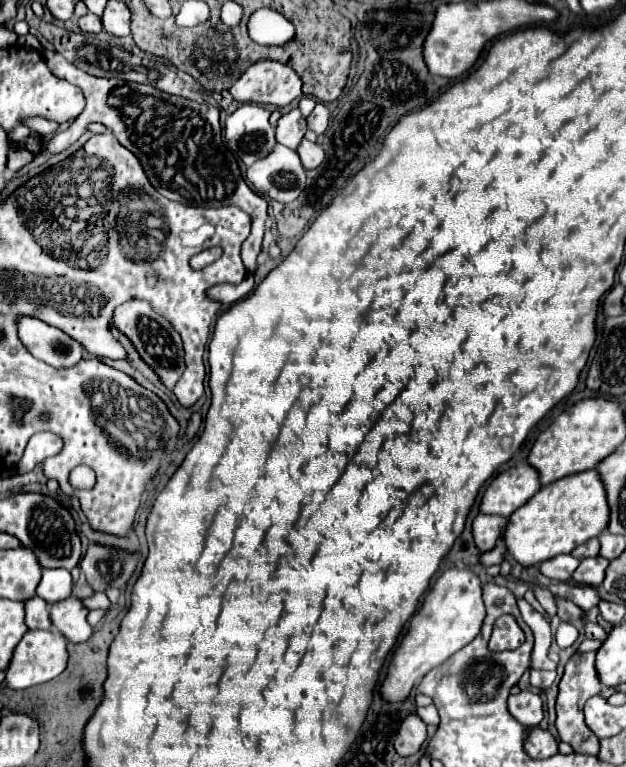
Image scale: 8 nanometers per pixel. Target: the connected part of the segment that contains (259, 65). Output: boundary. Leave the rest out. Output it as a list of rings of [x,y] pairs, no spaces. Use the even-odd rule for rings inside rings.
[[[264,60],[252,64],[230,88],[230,94],[240,104],[256,102],[284,108],[302,96],[302,80],[286,64]]]

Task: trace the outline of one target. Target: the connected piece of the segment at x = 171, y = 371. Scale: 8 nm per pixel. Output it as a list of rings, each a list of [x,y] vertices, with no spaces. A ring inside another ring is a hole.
[[[128,300],[124,304],[120,304],[114,310],[112,316],[112,328],[118,328],[124,336],[128,336],[128,340],[134,344],[134,348],[138,350],[140,358],[160,376],[162,384],[172,390],[174,384],[178,382],[178,378],[182,376],[186,364],[184,364],[184,348],[182,348],[182,338],[180,334],[176,334],[176,330],[172,328],[172,324],[168,320],[164,320],[160,314],[156,314],[148,302],[144,300]]]

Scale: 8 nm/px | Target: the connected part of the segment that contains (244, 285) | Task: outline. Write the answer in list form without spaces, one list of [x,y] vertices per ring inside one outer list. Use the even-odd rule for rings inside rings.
[[[248,274],[247,277],[238,285],[232,285],[229,283],[217,284],[208,288],[208,298],[210,300],[216,300],[224,306],[230,306],[234,302],[238,302],[240,298],[248,296],[248,294],[254,289],[253,275]]]

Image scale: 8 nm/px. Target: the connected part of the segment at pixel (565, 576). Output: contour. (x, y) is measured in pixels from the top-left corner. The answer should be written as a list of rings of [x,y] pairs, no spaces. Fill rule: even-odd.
[[[570,554],[556,556],[554,560],[546,560],[538,565],[538,569],[546,576],[560,576],[560,580],[570,580],[572,572],[578,568],[578,560]]]

